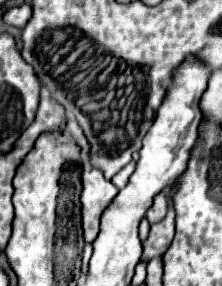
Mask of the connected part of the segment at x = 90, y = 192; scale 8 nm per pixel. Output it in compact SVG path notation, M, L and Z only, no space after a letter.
M83 162L83 192L81 192L81 216L83 216L83 234L85 242L93 242L99 232L101 212L113 202L117 196L117 188L101 176L101 170L95 170L89 162Z

